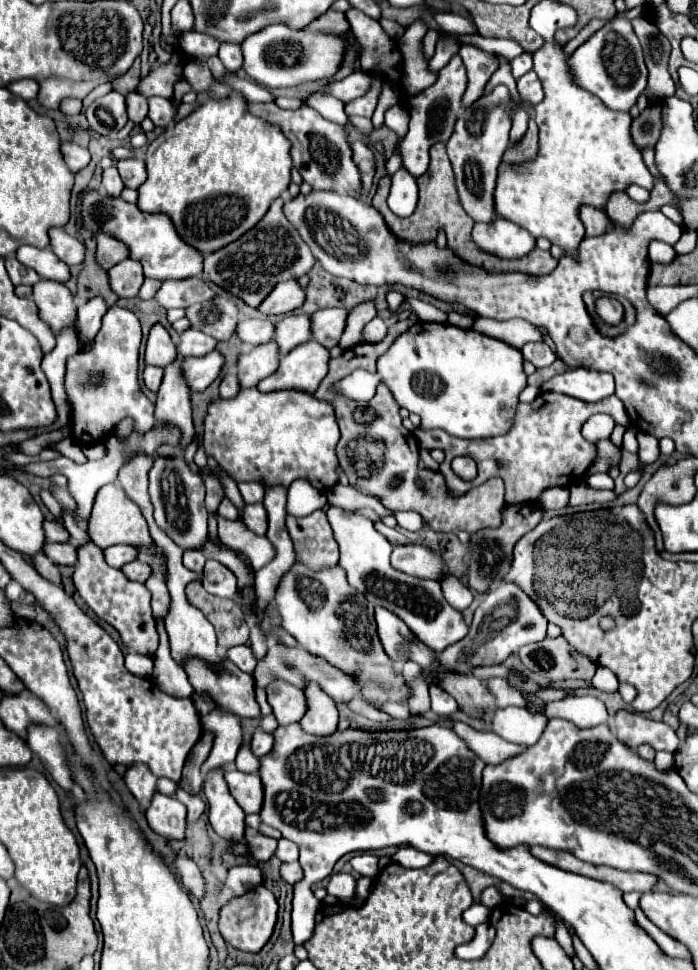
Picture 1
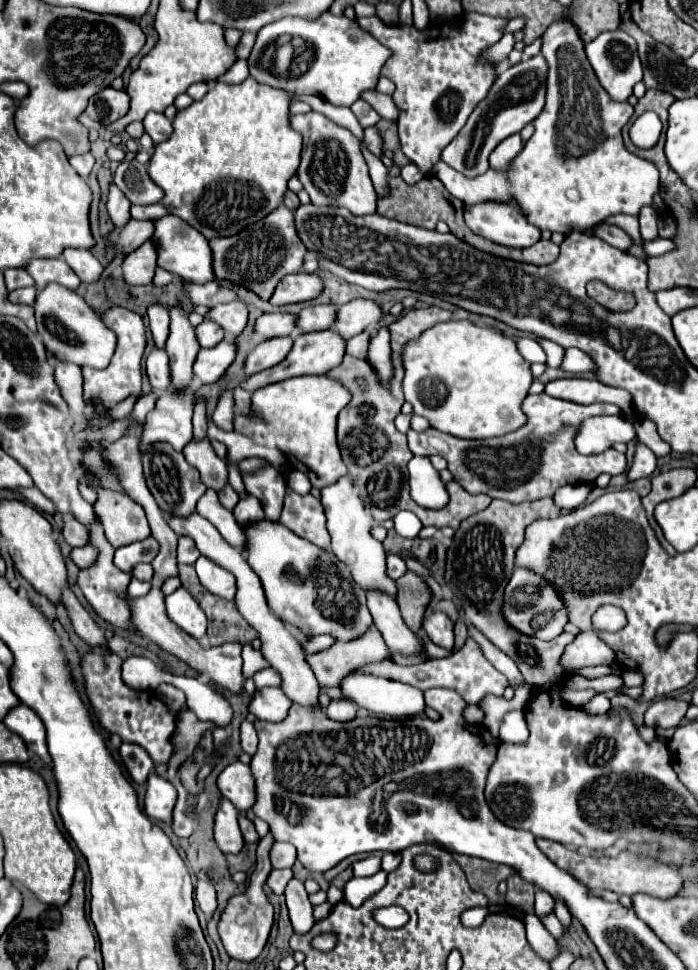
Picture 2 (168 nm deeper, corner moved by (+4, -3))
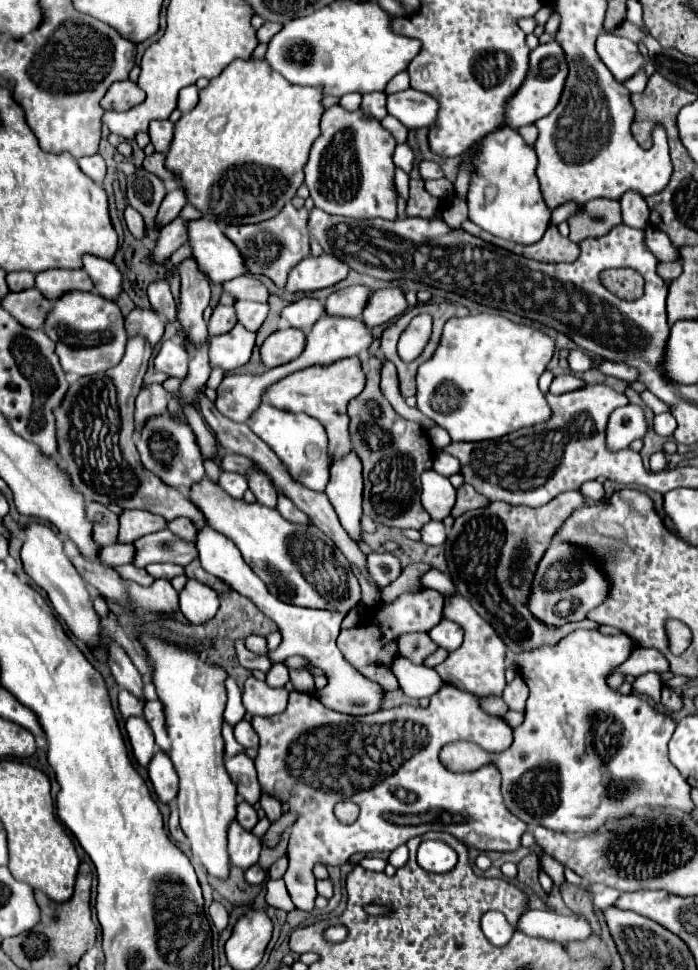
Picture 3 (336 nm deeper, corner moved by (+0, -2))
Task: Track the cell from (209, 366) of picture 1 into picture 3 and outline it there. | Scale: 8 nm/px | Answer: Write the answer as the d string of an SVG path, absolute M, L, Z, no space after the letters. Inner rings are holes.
M236 324L230 332L210 338L208 356L210 368L222 368L224 372L236 370L250 360L254 348L254 332L248 332L242 324Z

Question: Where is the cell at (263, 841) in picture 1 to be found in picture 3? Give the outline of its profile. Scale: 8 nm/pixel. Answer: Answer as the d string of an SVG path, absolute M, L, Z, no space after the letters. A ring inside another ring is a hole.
M242 802L242 804L238 804L236 820L242 824L242 828L252 830L256 826L256 822L258 822L258 816L256 816L256 810L248 802Z

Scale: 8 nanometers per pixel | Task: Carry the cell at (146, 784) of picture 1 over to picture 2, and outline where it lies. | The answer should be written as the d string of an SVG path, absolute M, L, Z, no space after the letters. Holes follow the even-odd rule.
M122 743L122 747L120 747L120 757L122 757L122 763L126 765L130 777L132 777L136 783L144 785L146 779L148 779L148 775L150 775L152 769L154 769L154 763L152 763L152 759L148 757L146 749L142 749L142 747L136 745L136 743Z

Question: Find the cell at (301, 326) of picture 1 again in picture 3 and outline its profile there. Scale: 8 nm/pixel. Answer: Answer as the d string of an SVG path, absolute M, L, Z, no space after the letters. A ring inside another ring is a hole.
M350 286L344 290L338 290L328 296L324 304L324 312L328 316L352 316L358 318L366 300L370 296L370 290L366 286Z

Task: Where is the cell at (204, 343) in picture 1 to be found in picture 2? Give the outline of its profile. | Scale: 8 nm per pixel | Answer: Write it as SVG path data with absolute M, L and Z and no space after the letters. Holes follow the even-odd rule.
M202 321L196 327L196 333L198 333L198 341L200 341L202 347L218 345L224 339L224 329L214 321Z

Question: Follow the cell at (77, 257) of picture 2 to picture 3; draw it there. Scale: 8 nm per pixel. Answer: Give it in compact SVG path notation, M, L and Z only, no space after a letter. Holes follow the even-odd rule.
M82 254L82 266L88 272L88 276L92 278L94 290L100 296L106 296L108 300L114 300L120 294L122 276L120 276L118 268L110 260L96 258L92 254Z

